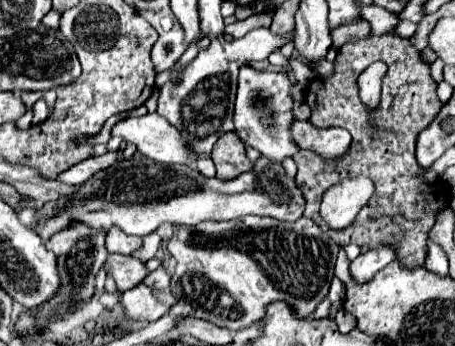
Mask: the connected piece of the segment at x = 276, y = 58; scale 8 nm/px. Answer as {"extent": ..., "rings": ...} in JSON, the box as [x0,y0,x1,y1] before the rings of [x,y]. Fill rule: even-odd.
{"extent":[268,51,297,83],"rings":[[[279,51],[270,54],[268,57],[268,61],[271,65],[282,66],[283,68],[285,67],[285,71],[289,73],[289,79],[291,79],[293,83],[297,82],[293,69],[289,64],[289,59],[283,56],[282,54],[280,54]]]}

